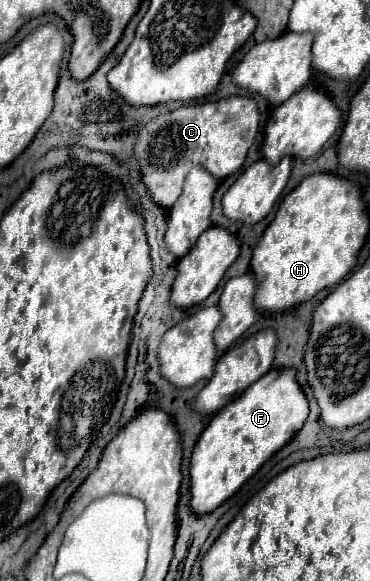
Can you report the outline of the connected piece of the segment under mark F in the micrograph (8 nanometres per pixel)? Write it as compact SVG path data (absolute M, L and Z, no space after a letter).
M291 368L269 370L247 392L221 408L199 436L191 456L191 510L207 514L219 508L299 432L307 414L307 398Z

